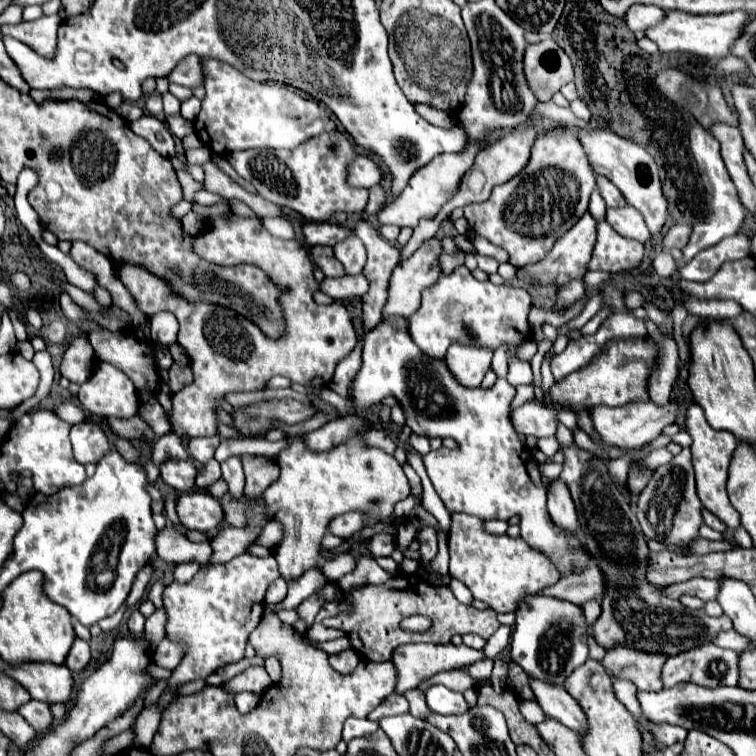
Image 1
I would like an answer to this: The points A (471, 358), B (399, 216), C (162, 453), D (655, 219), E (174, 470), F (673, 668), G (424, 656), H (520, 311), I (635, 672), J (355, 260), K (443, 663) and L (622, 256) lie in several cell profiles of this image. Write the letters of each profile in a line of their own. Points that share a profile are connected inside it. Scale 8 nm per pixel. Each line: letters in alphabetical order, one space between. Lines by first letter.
A
B
C
D
E
F
G K
H
I
J
L

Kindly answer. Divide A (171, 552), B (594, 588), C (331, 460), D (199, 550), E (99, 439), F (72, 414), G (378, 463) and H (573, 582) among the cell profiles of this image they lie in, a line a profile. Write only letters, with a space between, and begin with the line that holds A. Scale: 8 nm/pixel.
A D
B H
C G
E
F

